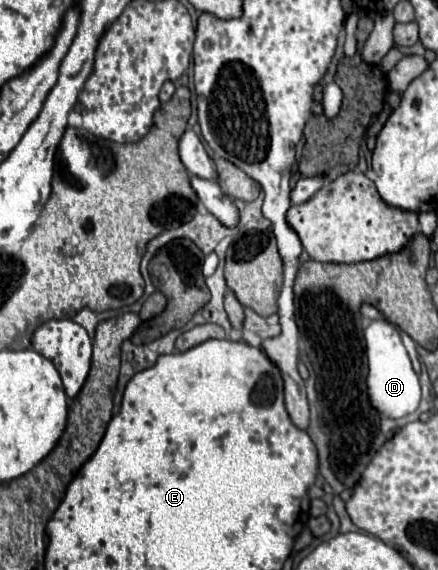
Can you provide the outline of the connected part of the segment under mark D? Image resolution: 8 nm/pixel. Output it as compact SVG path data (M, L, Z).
M372 320L366 330L366 352L368 352L368 392L374 408L390 418L402 418L414 412L420 404L420 384L412 370L408 352L402 344L400 332L386 320Z

